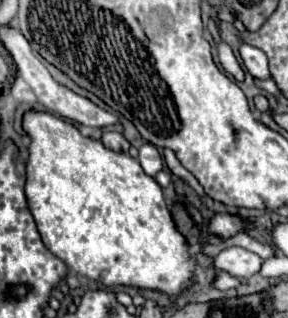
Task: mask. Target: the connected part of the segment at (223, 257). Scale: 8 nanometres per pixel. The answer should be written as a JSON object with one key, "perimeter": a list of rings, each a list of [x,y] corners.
{"perimeter":[[[225,248],[215,258],[215,268],[233,274],[235,278],[251,278],[261,270],[263,258],[245,248]]]}

